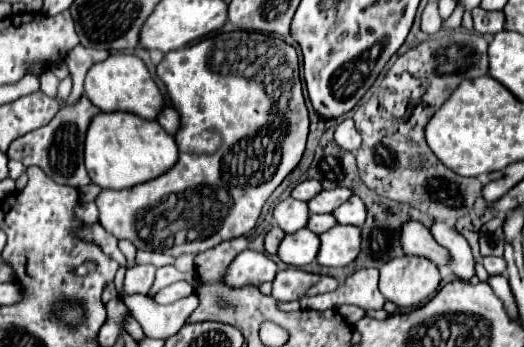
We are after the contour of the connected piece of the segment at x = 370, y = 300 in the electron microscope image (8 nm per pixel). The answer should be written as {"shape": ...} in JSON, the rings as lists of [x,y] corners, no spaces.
{"shape":[[[363,268],[351,274],[335,292],[313,296],[313,298],[301,298],[301,308],[313,308],[313,310],[329,310],[339,308],[341,304],[355,304],[363,310],[381,310],[385,304],[385,298],[381,296],[379,288],[379,270],[375,268]]]}

